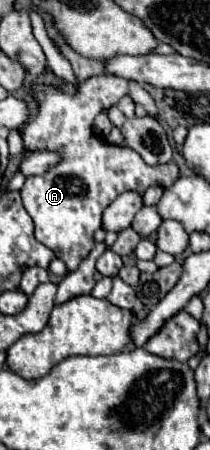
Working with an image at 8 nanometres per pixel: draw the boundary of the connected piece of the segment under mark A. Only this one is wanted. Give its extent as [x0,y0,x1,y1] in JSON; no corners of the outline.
[21,75,179,273]

